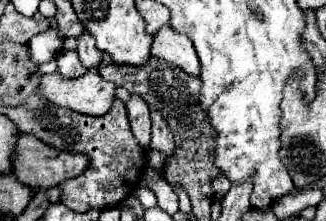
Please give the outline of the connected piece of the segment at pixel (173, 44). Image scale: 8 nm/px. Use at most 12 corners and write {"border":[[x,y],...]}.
{"border":[[170,26],[156,34],[152,54],[190,76],[200,74],[192,42]]}

